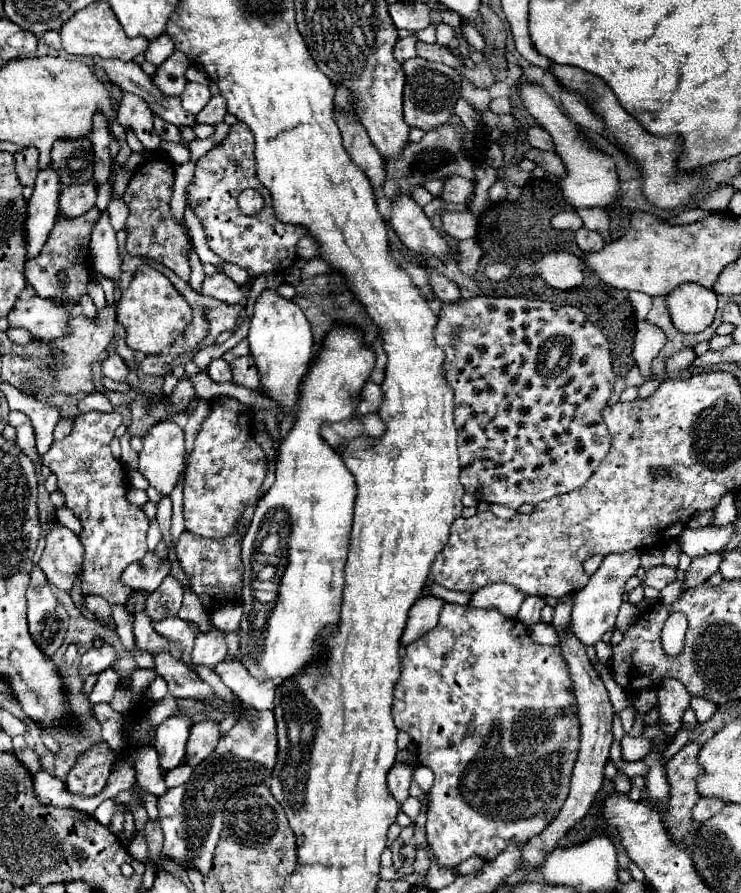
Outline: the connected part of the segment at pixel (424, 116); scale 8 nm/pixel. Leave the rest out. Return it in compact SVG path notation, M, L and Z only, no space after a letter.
M421 57L407 59L403 63L405 71L405 93L403 93L403 111L405 121L411 127L419 127L423 131L431 131L439 125L449 123L453 117L455 103L461 99L461 75L457 69L447 67L439 61L427 61Z

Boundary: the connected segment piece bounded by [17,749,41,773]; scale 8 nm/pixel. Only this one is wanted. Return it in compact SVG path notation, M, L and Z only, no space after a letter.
M31 749L21 751L17 757L21 759L21 763L25 763L25 767L29 767L29 771L31 771L31 773L33 773L33 771L37 771L37 769L41 769L39 759L37 759L37 755L35 755Z

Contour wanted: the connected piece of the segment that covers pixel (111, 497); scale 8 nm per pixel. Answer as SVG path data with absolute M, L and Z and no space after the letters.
M117 411L81 413L75 417L71 433L65 439L55 441L43 455L43 465L57 475L59 491L65 495L67 507L83 525L83 531L79 535L85 547L81 585L83 593L101 595L111 605L123 605L133 591L131 587L121 585L119 575L129 563L143 559L147 553L145 537L149 529L149 521L143 509L127 503L127 471L123 471L123 465L115 461L109 451L109 441L115 437L115 429L119 425L121 415Z

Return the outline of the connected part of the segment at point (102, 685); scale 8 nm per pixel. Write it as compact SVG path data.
M107 667L105 671L101 671L97 675L97 683L93 687L93 693L89 695L89 701L95 705L95 703L109 703L111 697L113 697L113 691L115 691L115 685L119 681L119 675L113 667Z

